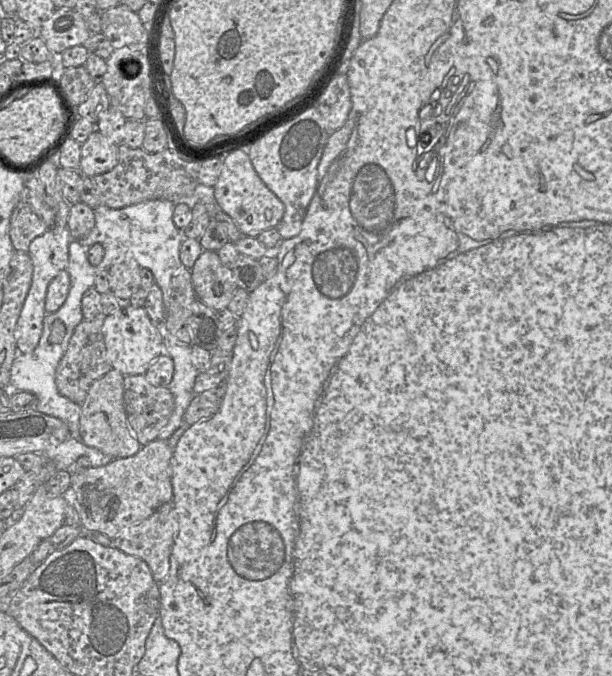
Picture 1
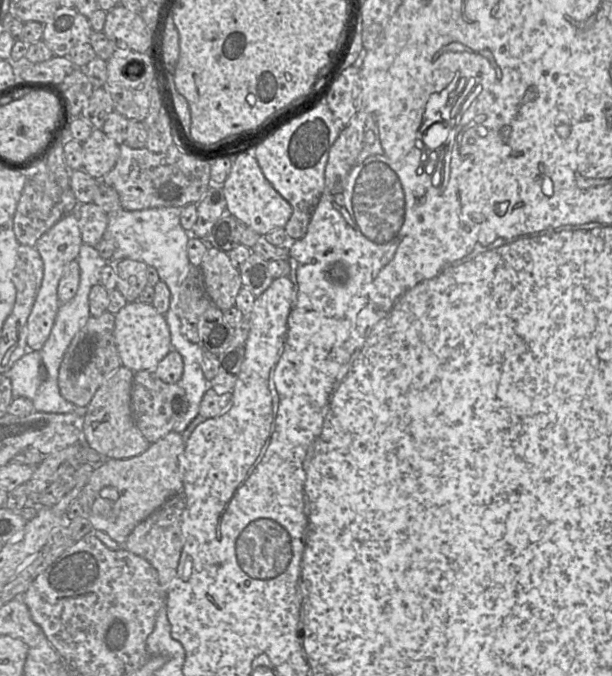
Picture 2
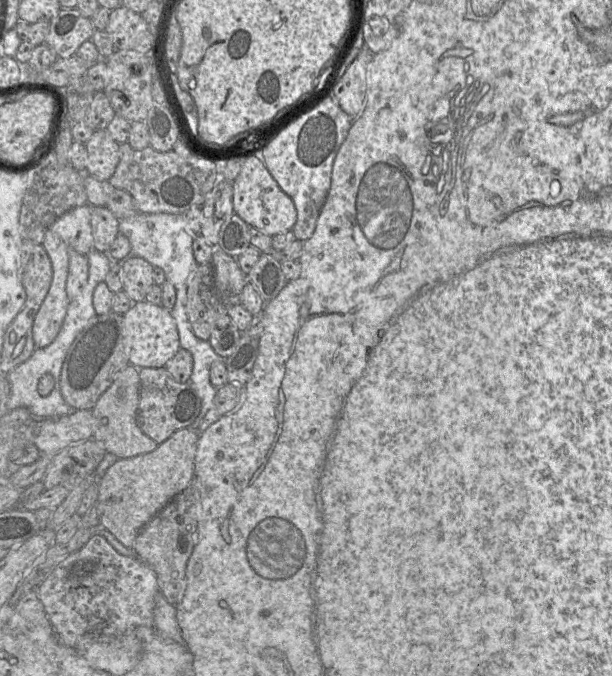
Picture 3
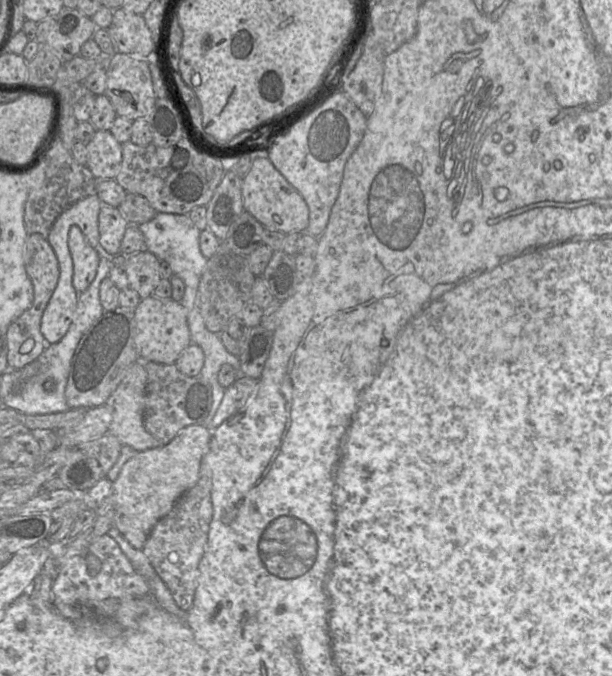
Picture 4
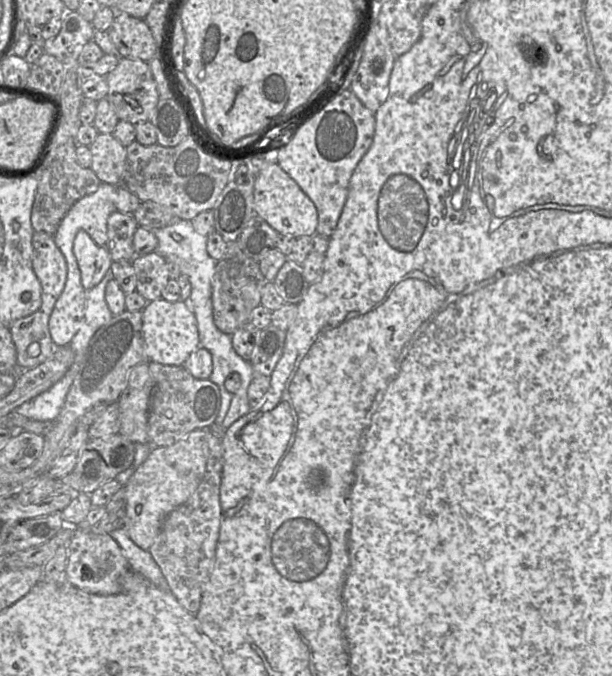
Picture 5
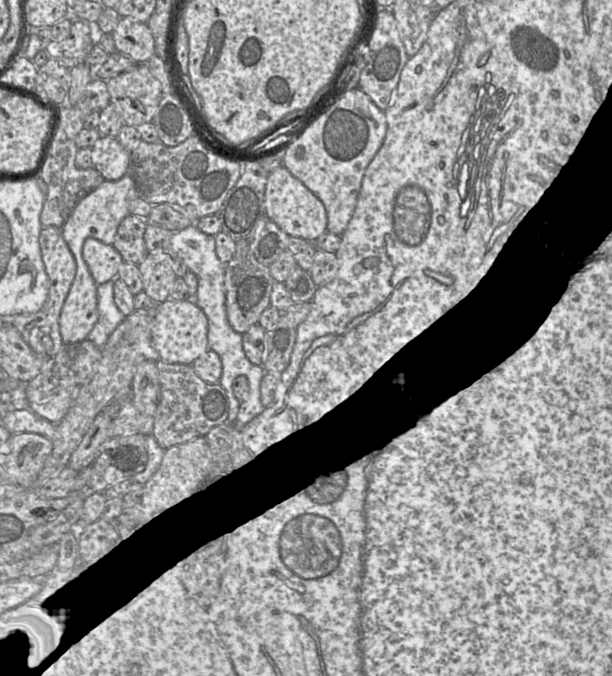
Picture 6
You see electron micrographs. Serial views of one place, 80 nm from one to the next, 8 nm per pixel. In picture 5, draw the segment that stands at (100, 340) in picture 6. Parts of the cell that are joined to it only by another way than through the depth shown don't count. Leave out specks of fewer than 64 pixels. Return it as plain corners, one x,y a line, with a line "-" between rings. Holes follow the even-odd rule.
109,270
98,285
86,290
86,307
82,326
69,344
74,352
85,350
92,336
113,317
105,301
106,285
112,279
113,274

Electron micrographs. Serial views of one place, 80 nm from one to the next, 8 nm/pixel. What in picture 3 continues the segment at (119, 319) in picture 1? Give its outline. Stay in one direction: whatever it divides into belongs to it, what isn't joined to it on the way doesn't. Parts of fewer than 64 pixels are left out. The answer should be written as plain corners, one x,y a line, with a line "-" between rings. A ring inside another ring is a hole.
147,301
136,302
125,314
125,352
136,368
161,368
181,349
177,324
171,310

